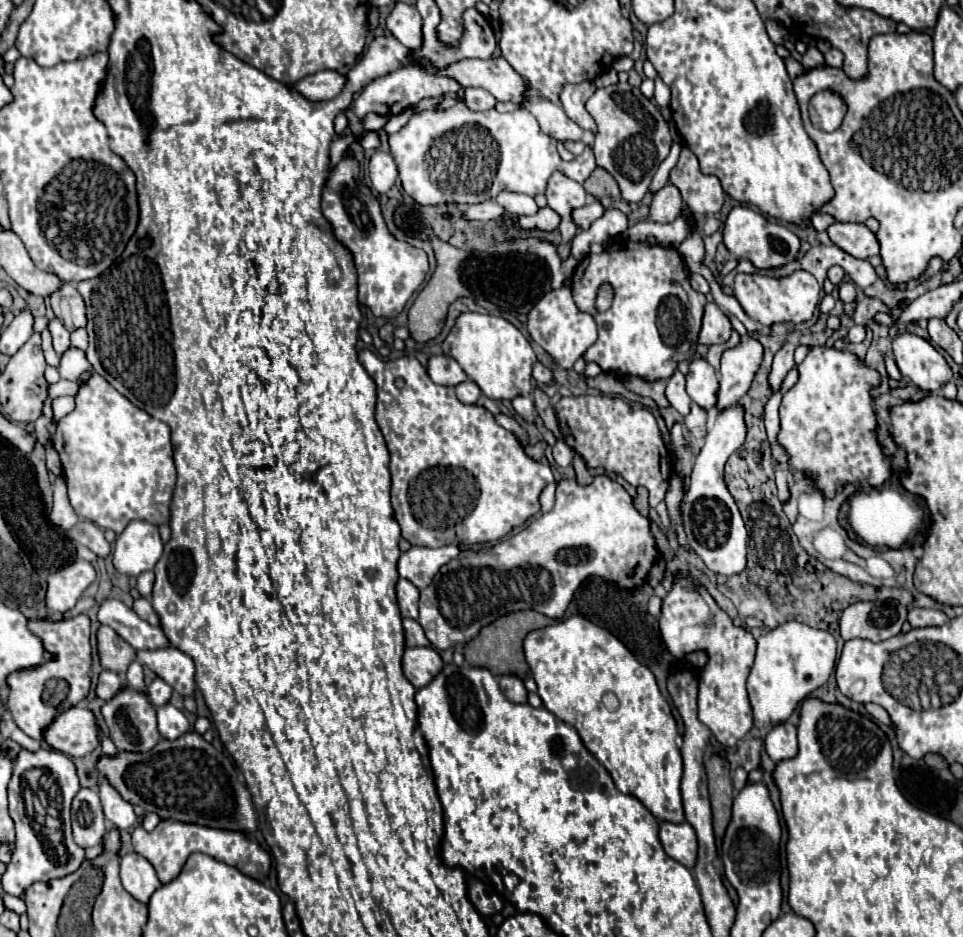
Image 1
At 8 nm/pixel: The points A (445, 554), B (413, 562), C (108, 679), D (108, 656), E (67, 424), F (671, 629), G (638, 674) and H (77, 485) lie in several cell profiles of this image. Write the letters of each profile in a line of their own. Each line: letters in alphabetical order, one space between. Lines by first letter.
A B
C
D
E H
F
G

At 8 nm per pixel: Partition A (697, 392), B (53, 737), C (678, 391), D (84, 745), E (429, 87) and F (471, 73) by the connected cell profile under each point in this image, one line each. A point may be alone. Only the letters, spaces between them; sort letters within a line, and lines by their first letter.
A
B D
C
E
F

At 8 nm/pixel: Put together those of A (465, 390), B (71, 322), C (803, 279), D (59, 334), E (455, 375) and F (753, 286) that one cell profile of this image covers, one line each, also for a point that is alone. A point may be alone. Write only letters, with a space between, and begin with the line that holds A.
A
B
C F
D
E

